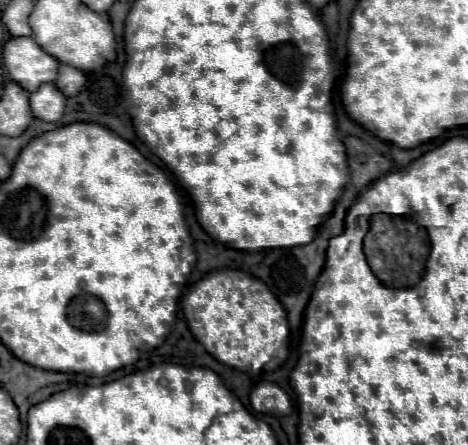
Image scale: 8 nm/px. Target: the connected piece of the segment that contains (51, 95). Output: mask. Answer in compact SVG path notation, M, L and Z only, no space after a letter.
M46 83L38 91L30 93L32 113L42 121L60 121L64 113L64 105L66 105L66 97L56 89L54 83Z

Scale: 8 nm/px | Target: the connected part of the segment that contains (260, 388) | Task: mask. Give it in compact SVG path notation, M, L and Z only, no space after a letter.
M258 383L250 393L250 403L258 413L288 415L292 411L286 391L282 391L276 383Z

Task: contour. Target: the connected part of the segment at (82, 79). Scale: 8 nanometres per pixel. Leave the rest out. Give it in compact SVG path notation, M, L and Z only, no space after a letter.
M64 63L60 65L56 85L58 85L58 89L62 89L62 93L66 97L78 95L78 91L84 87L84 83L86 83L86 73L82 73L80 69L74 69L70 65L64 65Z

